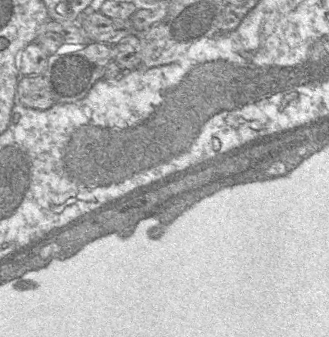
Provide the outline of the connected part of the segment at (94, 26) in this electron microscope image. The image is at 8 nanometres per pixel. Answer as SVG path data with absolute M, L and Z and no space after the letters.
M85 10L78 21L83 32L92 42L116 45L130 35L136 34L129 19L112 19L99 11Z

